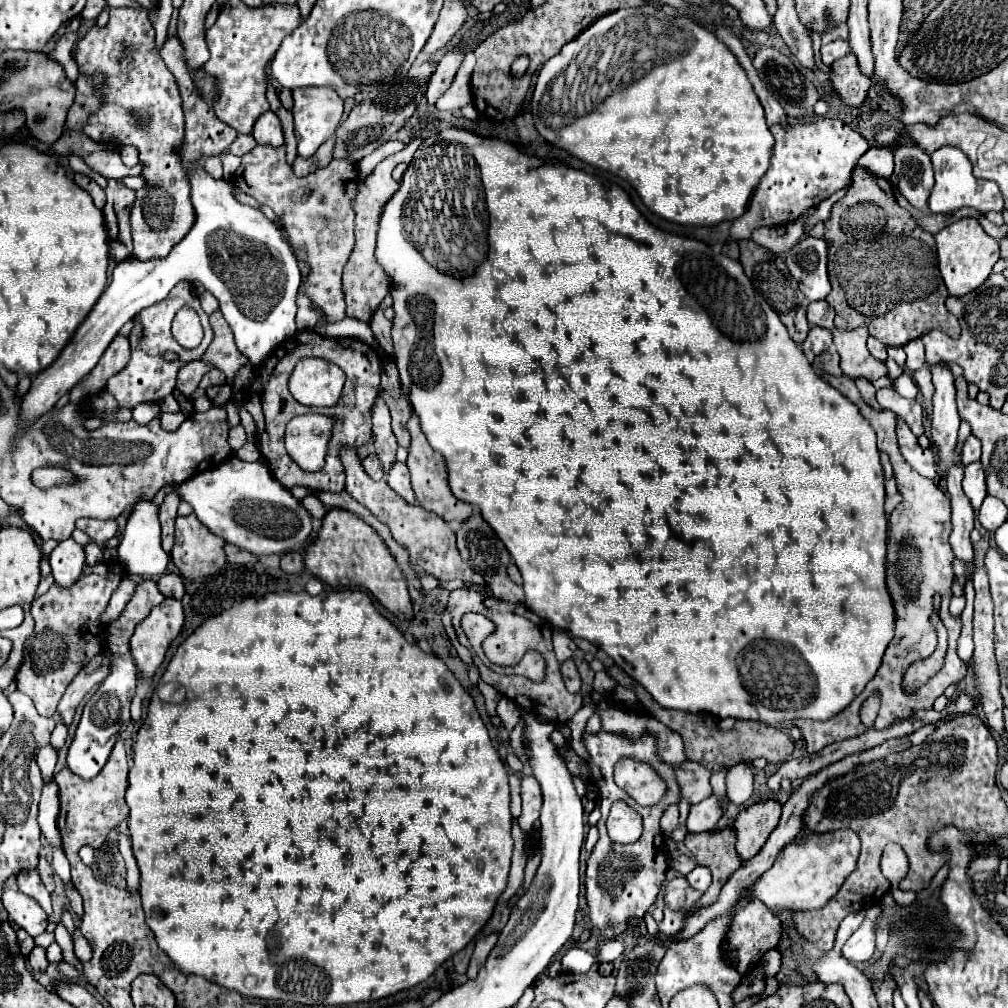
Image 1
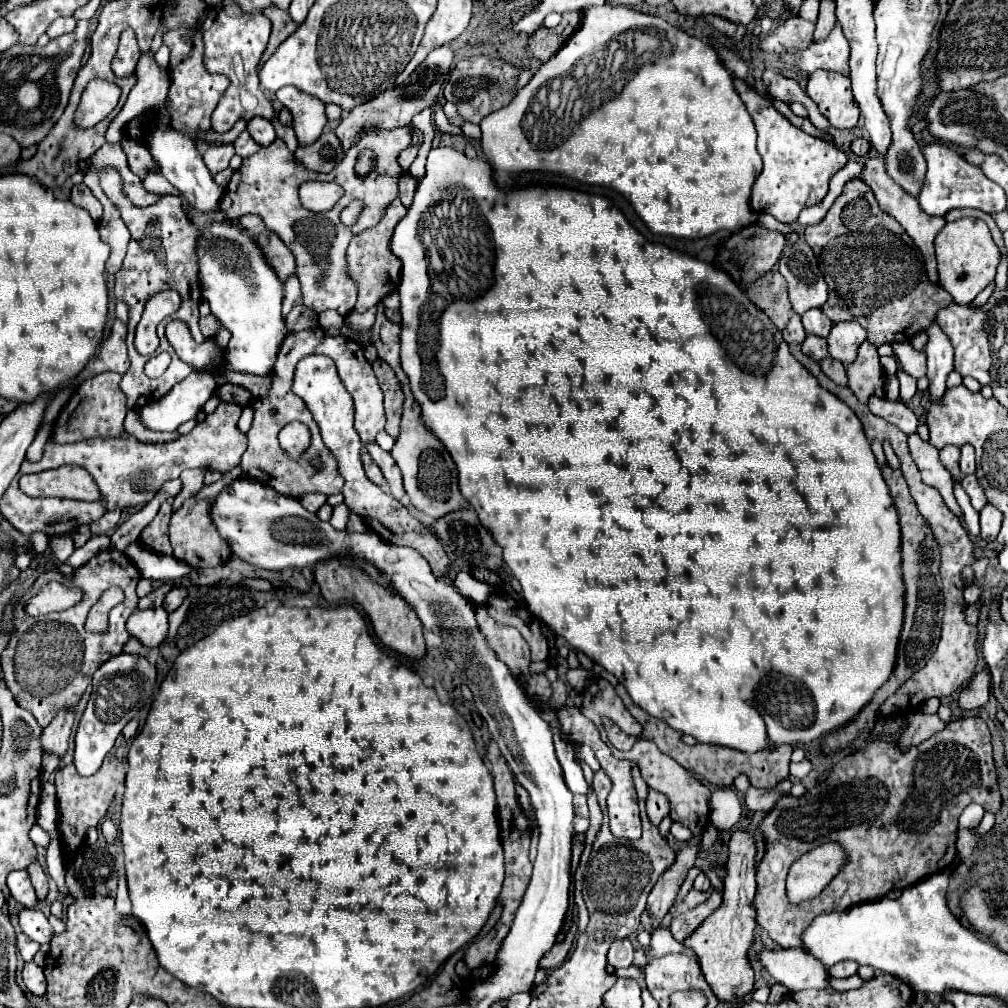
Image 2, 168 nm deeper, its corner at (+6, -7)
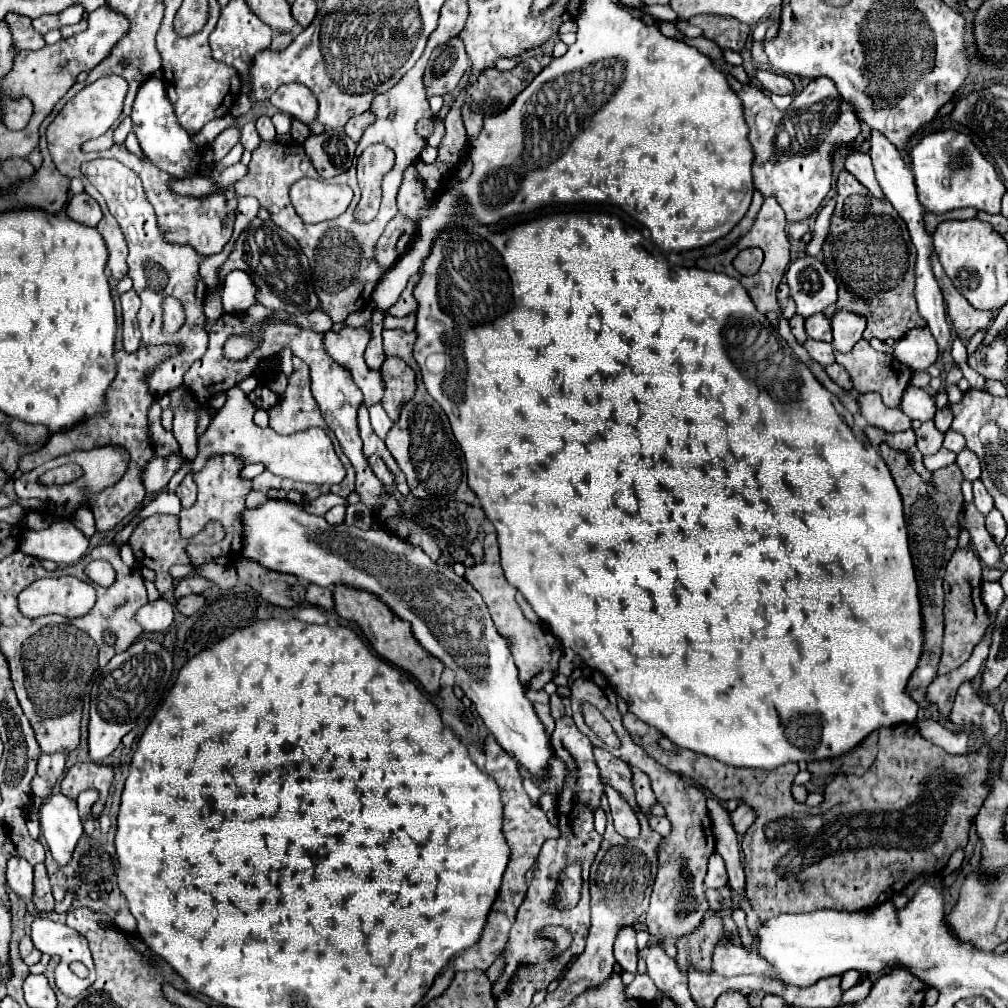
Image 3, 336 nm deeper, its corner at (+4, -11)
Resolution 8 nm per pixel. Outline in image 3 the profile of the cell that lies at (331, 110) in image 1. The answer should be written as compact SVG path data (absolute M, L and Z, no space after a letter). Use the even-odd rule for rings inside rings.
M285 84L285 88L277 88L269 100L277 110L283 110L307 126L317 120L317 100L303 84Z

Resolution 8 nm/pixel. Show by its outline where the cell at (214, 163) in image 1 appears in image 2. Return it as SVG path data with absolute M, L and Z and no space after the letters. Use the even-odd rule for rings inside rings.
M211 144L205 150L203 160L205 160L209 172L215 174L215 172L221 172L221 170L225 170L229 166L229 160L231 160L233 154L235 154L233 144Z

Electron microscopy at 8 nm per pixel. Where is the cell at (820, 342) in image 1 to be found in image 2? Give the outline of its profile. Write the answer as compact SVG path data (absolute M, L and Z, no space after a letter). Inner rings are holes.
M807 336L805 338L805 342L801 344L801 350L809 356L809 358L813 358L813 360L823 360L827 354L829 354L829 350L827 350L827 340L825 338L821 338L821 336Z

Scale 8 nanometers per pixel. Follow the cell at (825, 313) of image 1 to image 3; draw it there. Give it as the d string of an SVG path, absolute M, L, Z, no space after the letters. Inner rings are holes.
M815 314L811 318L805 320L805 328L807 328L807 336L813 340L823 340L823 342L831 342L831 322L827 316L823 314Z

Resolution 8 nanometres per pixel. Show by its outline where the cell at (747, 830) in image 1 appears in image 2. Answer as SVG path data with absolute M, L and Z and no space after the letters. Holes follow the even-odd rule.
M733 832L731 842L729 842L723 904L683 942L685 947L695 952L701 972L719 1002L735 1004L737 998L743 998L753 990L755 978L753 978L753 970L747 958L747 950L753 942L753 932L755 932L755 912L753 912L753 896L757 890L755 854L757 850L755 850L753 834Z

